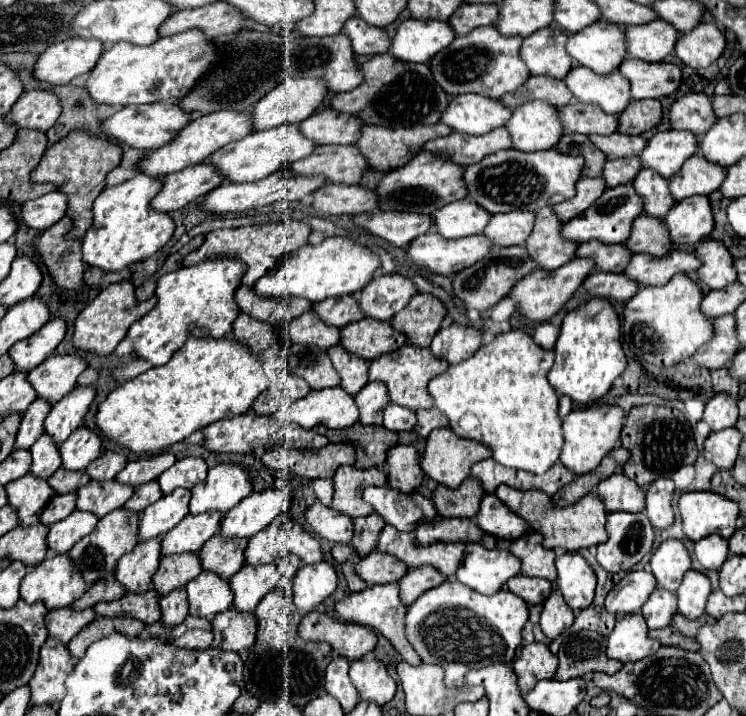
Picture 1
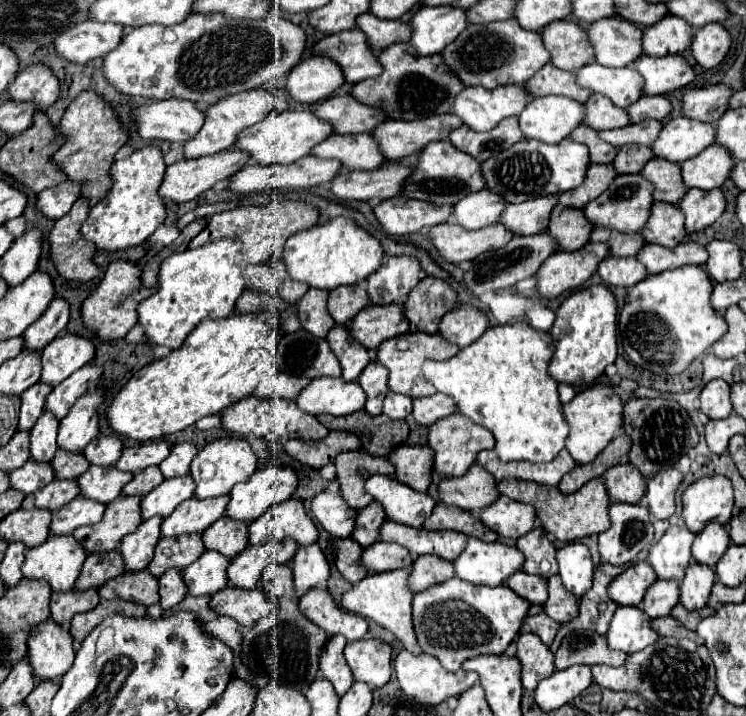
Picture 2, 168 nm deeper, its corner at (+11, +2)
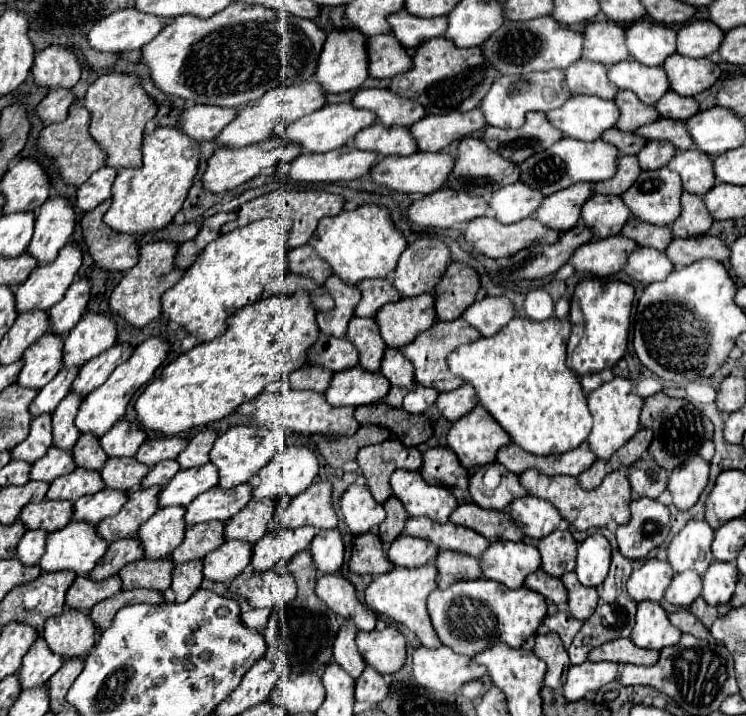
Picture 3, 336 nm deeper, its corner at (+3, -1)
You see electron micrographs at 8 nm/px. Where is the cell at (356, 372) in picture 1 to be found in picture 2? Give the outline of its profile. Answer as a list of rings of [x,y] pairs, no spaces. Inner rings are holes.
[[[335,325],[329,331],[327,341],[329,341],[333,353],[337,355],[337,359],[341,361],[341,367],[343,367],[341,377],[345,381],[355,381],[359,377],[359,373],[363,371],[363,367],[369,363],[367,349],[363,349],[355,339],[351,339],[347,325]]]

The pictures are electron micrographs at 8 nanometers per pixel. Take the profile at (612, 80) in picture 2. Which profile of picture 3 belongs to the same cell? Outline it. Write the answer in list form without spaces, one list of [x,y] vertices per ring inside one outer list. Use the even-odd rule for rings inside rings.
[[[623,60],[613,64],[607,70],[607,76],[619,90],[635,92],[637,98],[649,106],[653,106],[669,90],[669,82],[665,82],[665,72],[661,66],[649,68],[633,60]]]

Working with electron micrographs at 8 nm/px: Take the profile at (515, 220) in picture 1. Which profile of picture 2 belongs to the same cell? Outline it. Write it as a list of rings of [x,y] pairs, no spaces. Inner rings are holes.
[[[547,195],[545,199],[531,199],[529,203],[521,203],[521,205],[509,205],[499,223],[505,223],[515,235],[535,235],[545,231],[545,223],[549,223],[549,211],[553,211],[553,207],[557,205],[559,195]]]

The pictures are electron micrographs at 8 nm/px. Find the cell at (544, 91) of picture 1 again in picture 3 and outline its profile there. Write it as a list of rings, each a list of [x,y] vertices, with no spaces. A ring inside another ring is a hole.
[[[577,60],[565,70],[567,86],[573,94],[589,94],[603,100],[611,100],[617,94],[617,88],[607,78],[607,66]]]

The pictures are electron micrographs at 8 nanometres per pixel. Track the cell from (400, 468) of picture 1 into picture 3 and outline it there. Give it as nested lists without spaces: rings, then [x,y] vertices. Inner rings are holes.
[[[429,448],[423,452],[423,464],[419,474],[427,484],[439,484],[445,488],[467,488],[469,474],[457,462],[457,456],[449,448]]]

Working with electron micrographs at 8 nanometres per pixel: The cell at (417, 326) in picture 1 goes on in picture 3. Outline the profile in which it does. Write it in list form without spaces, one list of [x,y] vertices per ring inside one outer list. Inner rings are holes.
[[[449,264],[441,282],[435,286],[435,314],[437,320],[457,320],[475,300],[479,290],[479,276],[465,264]]]

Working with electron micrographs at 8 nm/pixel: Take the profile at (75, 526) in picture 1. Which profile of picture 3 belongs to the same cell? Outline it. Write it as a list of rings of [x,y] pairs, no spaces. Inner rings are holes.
[[[105,488],[97,494],[79,498],[73,504],[73,520],[75,522],[87,522],[87,524],[95,526],[101,520],[115,516],[125,502],[127,502],[127,494]]]

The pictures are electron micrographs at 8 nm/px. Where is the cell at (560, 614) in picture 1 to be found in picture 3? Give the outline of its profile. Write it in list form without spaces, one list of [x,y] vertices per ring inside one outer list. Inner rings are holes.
[[[573,572],[565,574],[565,576],[561,578],[561,582],[563,582],[565,588],[567,588],[569,614],[571,614],[573,618],[585,622],[585,620],[593,614],[593,610],[595,610],[595,606],[597,606],[597,590],[595,590],[595,588],[585,588],[585,586],[581,586],[581,584],[577,582],[577,576],[575,576]]]

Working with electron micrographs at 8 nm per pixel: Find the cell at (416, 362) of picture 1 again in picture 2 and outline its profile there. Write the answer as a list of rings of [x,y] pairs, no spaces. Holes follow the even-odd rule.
[[[409,331],[405,335],[399,335],[395,339],[389,339],[385,343],[381,343],[379,351],[377,351],[377,361],[383,363],[389,369],[389,389],[393,393],[403,393],[409,395],[413,399],[417,397],[427,397],[433,395],[437,389],[421,375],[421,367],[425,361],[429,359],[449,359],[459,351],[457,345],[451,345],[449,341],[445,341],[445,337],[441,333],[429,335],[425,331]]]

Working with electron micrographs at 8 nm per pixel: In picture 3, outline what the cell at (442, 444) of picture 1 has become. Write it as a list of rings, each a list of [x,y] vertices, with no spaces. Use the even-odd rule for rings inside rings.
[[[479,404],[467,416],[453,422],[447,434],[447,446],[457,454],[465,470],[491,464],[497,450],[509,442],[511,438],[505,430],[501,430],[499,424],[493,422],[493,416]]]

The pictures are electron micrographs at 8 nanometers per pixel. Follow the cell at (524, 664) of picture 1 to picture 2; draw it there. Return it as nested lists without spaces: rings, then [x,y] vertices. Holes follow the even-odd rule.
[[[523,633],[517,639],[517,657],[523,665],[521,681],[527,691],[533,691],[537,683],[549,675],[553,675],[553,653],[535,633]]]

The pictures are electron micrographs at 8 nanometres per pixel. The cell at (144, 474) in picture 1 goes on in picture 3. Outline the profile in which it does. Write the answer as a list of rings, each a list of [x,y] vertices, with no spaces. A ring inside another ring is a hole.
[[[163,436],[163,438],[147,440],[139,446],[135,460],[153,468],[155,464],[159,464],[163,460],[175,460],[185,446],[187,446],[187,440],[179,438],[179,436]]]

